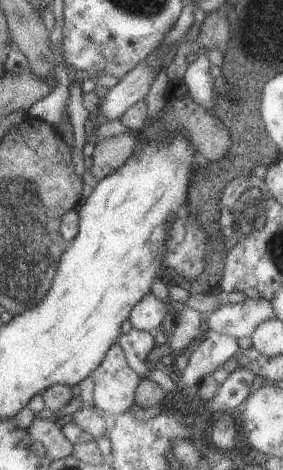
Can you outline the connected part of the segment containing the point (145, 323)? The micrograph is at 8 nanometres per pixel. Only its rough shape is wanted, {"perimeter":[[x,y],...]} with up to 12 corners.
{"perimeter":[[149,293],[130,310],[132,328],[153,333],[166,304]]}

